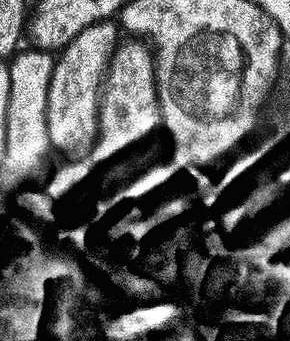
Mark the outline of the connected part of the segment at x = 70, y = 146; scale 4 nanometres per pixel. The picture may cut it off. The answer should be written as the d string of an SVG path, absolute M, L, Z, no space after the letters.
M112 19L87 26L57 54L53 62L47 87L47 137L49 146L62 153L63 158L83 160L91 154L96 143L100 89L108 63L120 43L118 33L119 24Z

